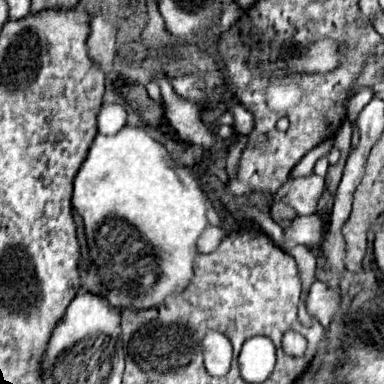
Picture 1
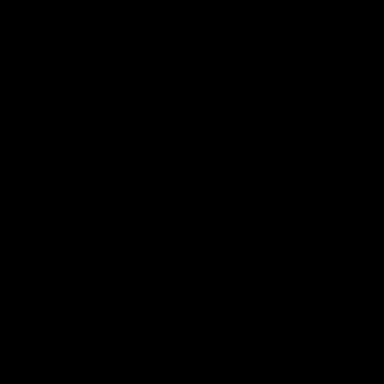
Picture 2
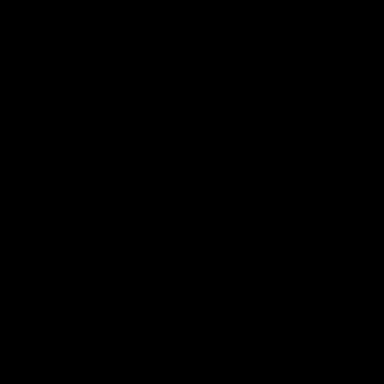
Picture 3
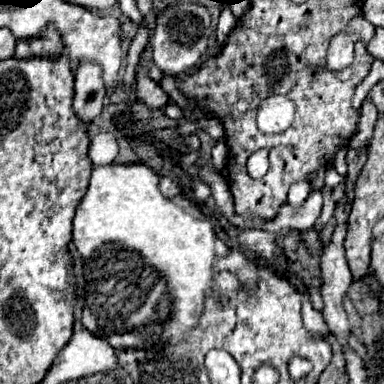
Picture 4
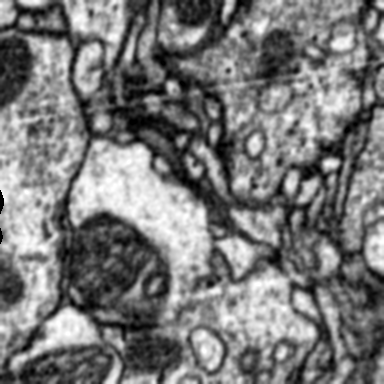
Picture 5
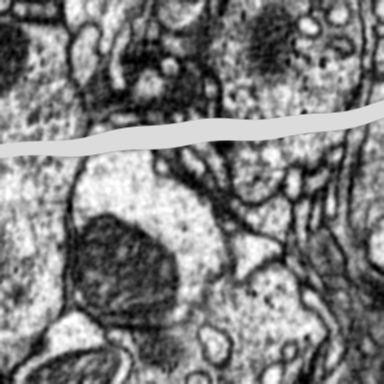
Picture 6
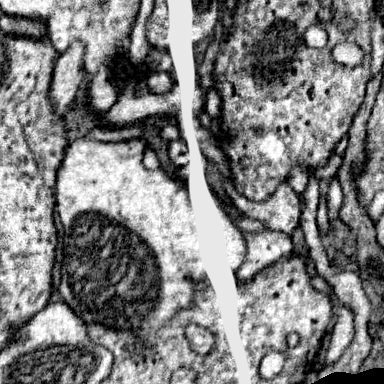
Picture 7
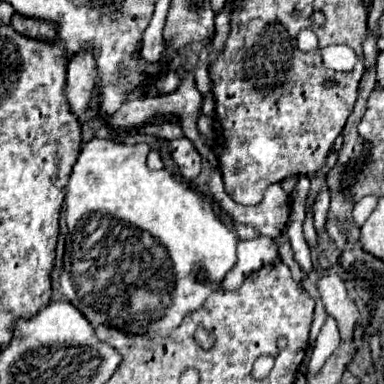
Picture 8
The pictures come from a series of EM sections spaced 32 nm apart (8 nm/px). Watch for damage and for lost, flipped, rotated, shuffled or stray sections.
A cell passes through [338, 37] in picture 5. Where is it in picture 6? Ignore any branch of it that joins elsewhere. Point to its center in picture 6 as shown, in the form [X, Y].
[340, 14]

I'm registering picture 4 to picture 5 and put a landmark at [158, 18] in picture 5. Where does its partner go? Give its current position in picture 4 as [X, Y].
[154, 42]

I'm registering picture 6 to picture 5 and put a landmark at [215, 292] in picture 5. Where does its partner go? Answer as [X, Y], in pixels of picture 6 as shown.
[221, 287]

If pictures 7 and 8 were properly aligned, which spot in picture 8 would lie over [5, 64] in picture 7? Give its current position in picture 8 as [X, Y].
[20, 60]

